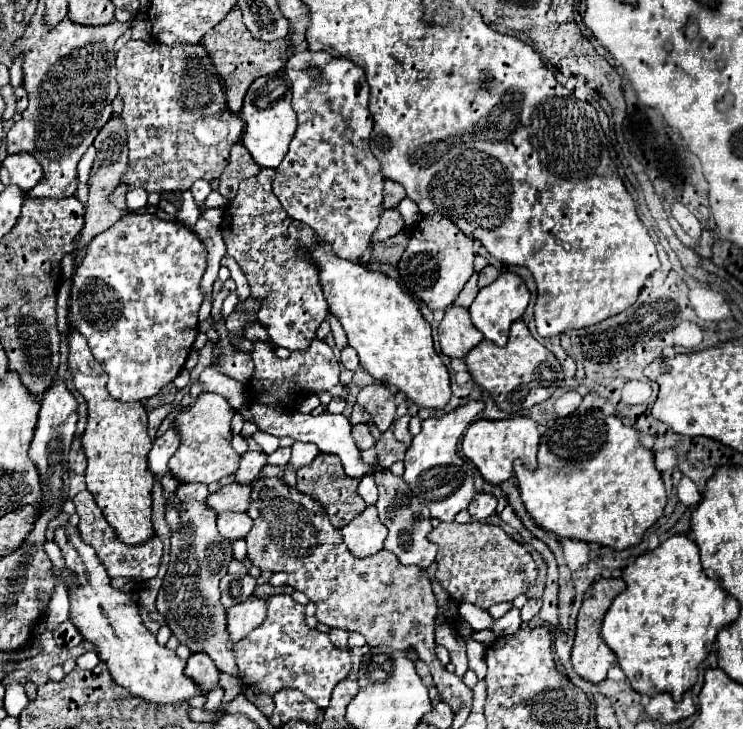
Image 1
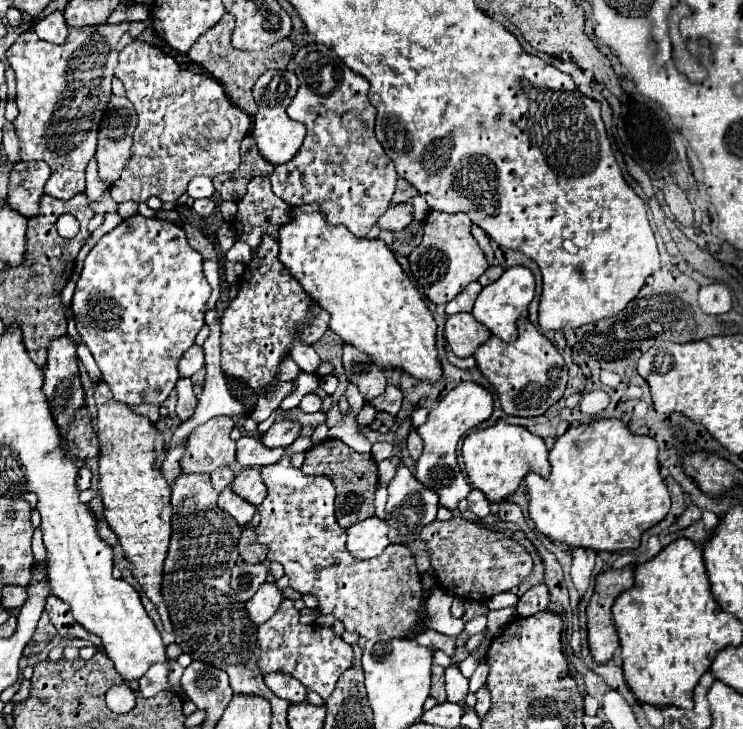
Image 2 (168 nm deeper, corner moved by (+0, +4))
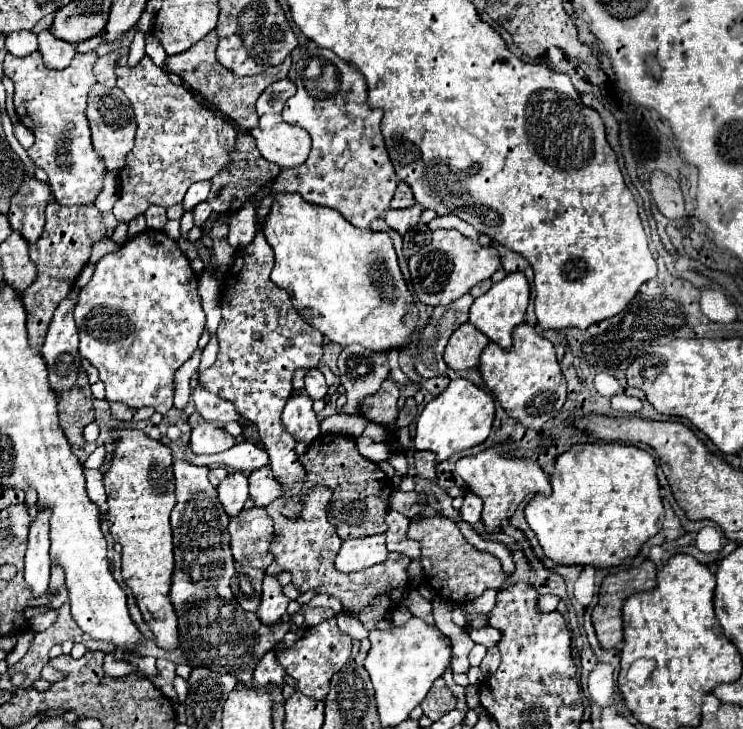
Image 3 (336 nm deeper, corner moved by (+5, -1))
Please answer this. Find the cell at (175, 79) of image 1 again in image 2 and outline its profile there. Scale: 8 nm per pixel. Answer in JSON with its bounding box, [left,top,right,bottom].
[110,40,250,204]

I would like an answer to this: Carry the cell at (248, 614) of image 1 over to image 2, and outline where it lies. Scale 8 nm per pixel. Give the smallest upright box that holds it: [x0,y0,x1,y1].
[246,584,284,624]

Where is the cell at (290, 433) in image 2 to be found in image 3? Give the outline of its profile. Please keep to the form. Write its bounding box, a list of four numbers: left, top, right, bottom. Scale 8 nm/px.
[281,393,319,443]

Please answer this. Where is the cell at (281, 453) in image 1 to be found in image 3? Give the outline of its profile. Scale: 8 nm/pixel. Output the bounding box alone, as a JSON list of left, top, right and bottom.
[186,441,269,471]

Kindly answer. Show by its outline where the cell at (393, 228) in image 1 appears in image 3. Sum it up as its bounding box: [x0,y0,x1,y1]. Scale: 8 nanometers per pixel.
[385,205,423,235]

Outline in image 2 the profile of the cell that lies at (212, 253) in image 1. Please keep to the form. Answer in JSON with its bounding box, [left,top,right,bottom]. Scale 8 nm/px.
[194,198,216,218]

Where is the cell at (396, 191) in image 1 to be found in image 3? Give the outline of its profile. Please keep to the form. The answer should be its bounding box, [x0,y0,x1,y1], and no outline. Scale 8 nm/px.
[391,181,415,209]

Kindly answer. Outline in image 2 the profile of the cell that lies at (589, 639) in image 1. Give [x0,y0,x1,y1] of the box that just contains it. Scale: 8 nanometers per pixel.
[588,564,634,662]

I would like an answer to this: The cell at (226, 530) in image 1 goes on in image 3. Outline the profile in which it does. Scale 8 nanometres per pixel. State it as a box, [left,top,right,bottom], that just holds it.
[217,473,249,517]

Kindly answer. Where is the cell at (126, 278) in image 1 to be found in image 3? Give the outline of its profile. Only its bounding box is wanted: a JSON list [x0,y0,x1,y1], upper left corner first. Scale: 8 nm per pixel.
[75,229,205,415]

